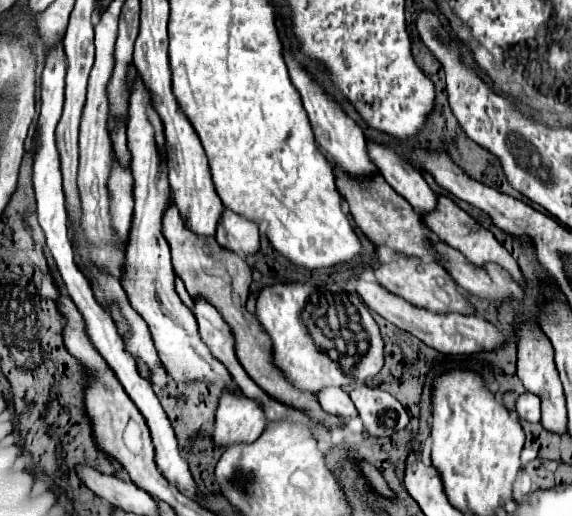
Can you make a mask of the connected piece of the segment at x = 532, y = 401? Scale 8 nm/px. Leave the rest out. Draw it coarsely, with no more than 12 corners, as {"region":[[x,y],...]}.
{"region":[[524,392],[516,400],[516,414],[526,422],[540,422],[540,400]]}

